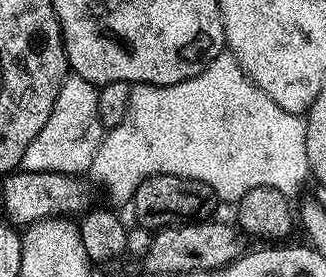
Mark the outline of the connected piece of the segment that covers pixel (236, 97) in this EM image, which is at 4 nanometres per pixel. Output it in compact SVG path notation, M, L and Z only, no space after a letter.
M230 52L217 55L197 76L181 84L154 86L144 82L132 85L123 122L110 127L99 139L99 147L89 167L90 181L100 186L115 202L130 203L139 185L149 176L172 174L203 182L213 188L216 199L238 203L245 192L268 186L277 192L295 196L303 181L308 181L305 132L307 123L300 115L285 112L265 92L261 92L244 74Z

